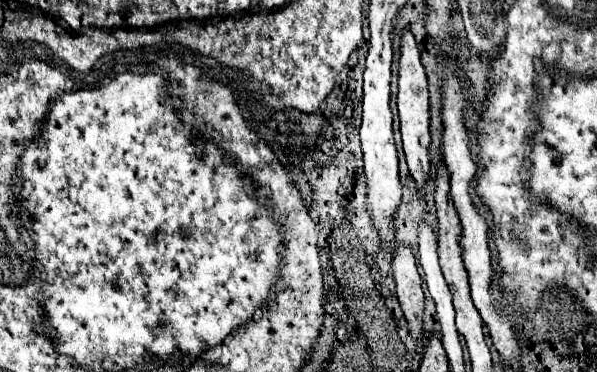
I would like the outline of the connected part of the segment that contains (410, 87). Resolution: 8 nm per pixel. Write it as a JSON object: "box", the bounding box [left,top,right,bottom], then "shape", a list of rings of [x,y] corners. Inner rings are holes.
{"box":[398,31,430,187],"shape":[[[402,31],[400,35],[400,69],[398,69],[398,111],[400,111],[400,131],[404,141],[404,153],[410,167],[410,173],[418,187],[424,187],[428,181],[430,159],[428,159],[428,145],[430,145],[430,131],[428,131],[428,83],[426,73],[420,63],[420,47],[412,35],[412,31]]]}

